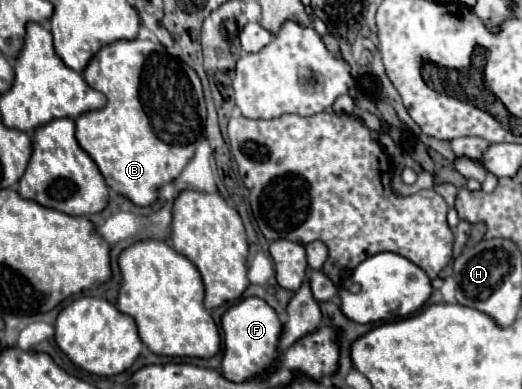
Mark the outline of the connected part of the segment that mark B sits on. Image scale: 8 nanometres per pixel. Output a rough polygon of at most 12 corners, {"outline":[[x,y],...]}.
{"outline":[[115,41],[75,119],[105,183],[153,205],[207,107],[161,43]]}

